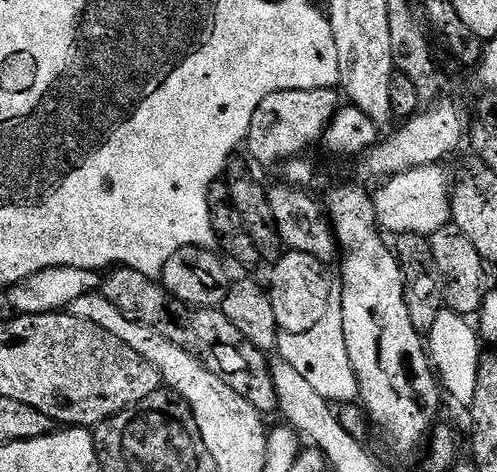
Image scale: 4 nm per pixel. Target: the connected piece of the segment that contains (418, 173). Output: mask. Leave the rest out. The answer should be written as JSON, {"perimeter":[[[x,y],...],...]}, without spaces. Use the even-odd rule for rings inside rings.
{"perimeter":[[[442,163],[417,166],[408,172],[390,177],[384,188],[374,189],[375,222],[387,234],[416,232],[430,238],[434,232],[448,227],[451,218],[453,179]]]}

